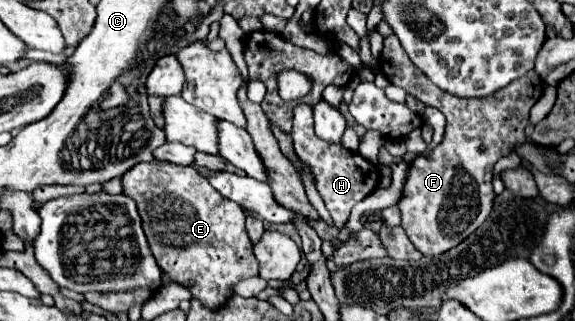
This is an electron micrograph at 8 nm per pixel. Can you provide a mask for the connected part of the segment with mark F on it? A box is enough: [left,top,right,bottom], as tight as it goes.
[379,35,543,255]

